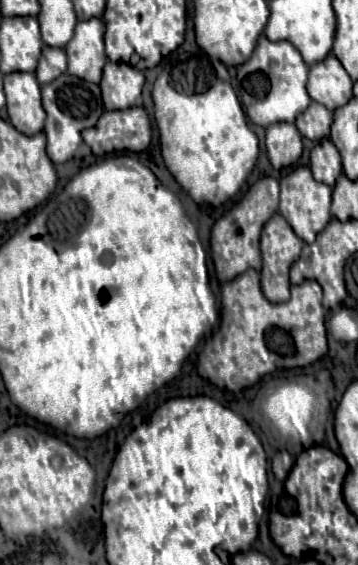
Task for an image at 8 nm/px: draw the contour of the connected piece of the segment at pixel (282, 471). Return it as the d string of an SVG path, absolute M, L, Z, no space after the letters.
M286 450L277 452L272 460L272 472L274 476L278 480L284 481L288 477L293 463L293 457Z

